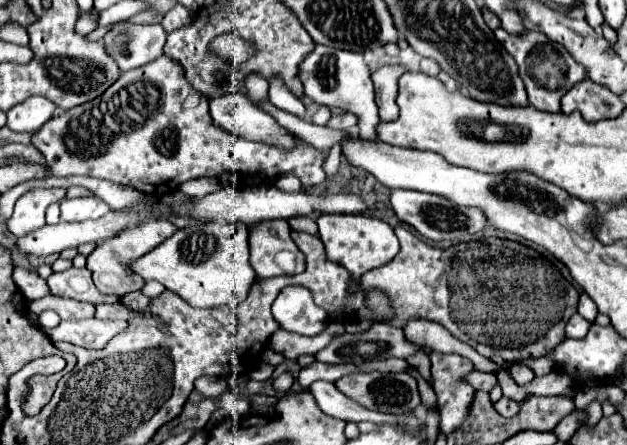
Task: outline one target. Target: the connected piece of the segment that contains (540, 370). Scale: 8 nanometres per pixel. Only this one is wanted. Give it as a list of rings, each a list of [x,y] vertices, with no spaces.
[[[545,356],[545,358],[537,358],[537,360],[527,360],[525,364],[531,366],[533,372],[535,372],[537,376],[543,376],[545,372],[551,372],[551,370],[555,368],[555,362],[549,360],[549,356]]]

